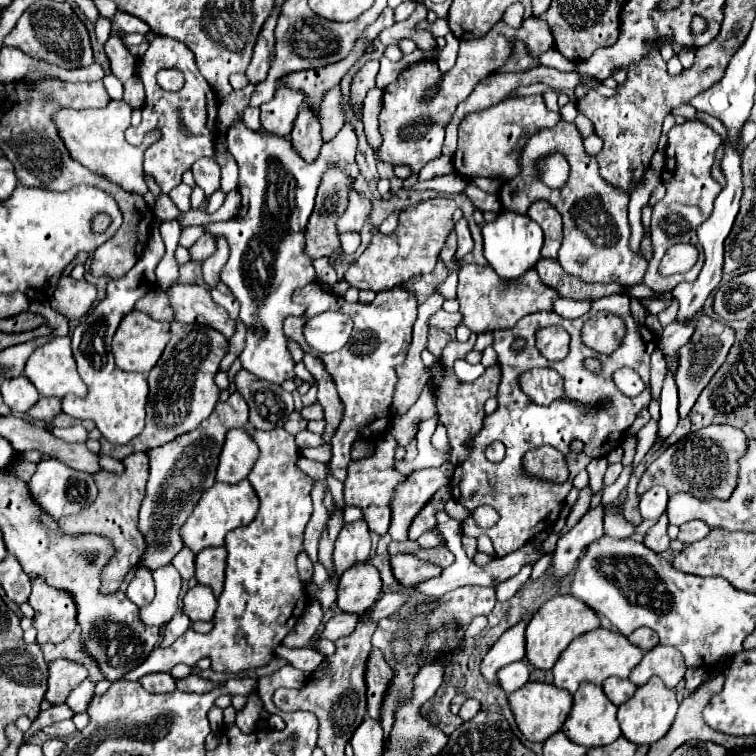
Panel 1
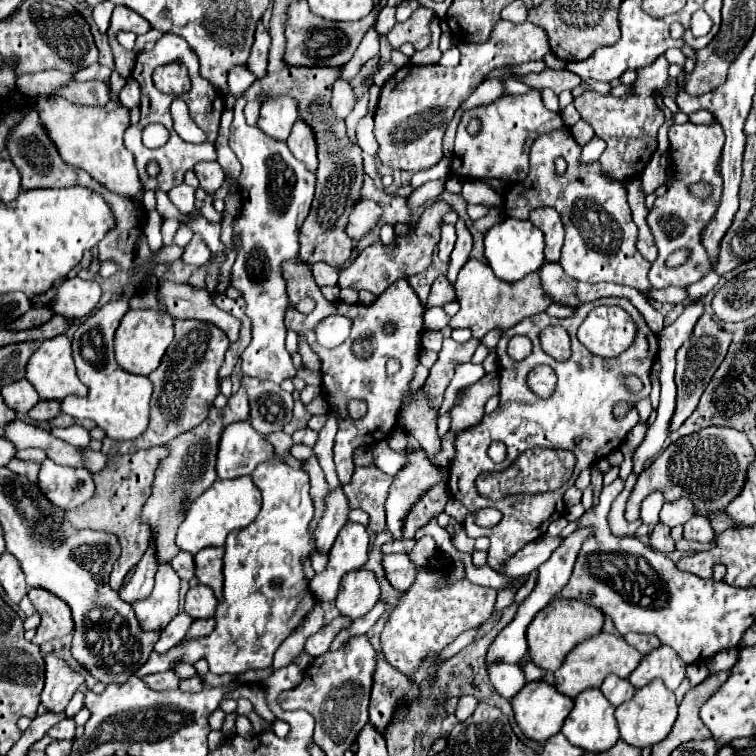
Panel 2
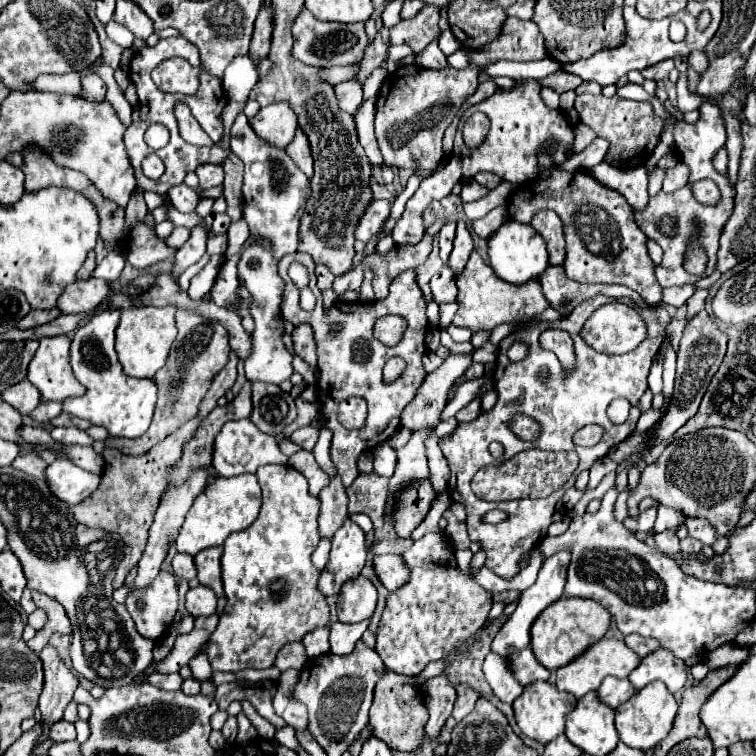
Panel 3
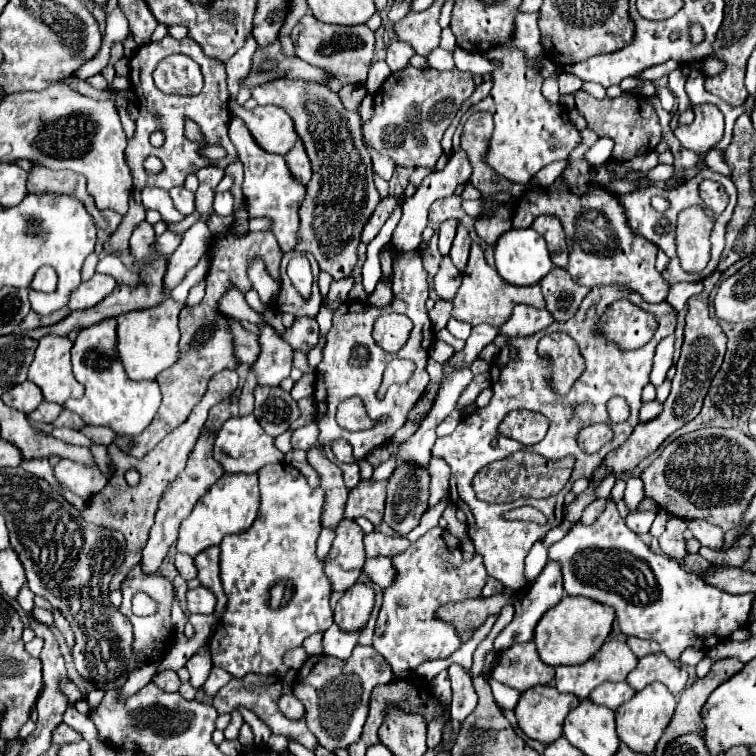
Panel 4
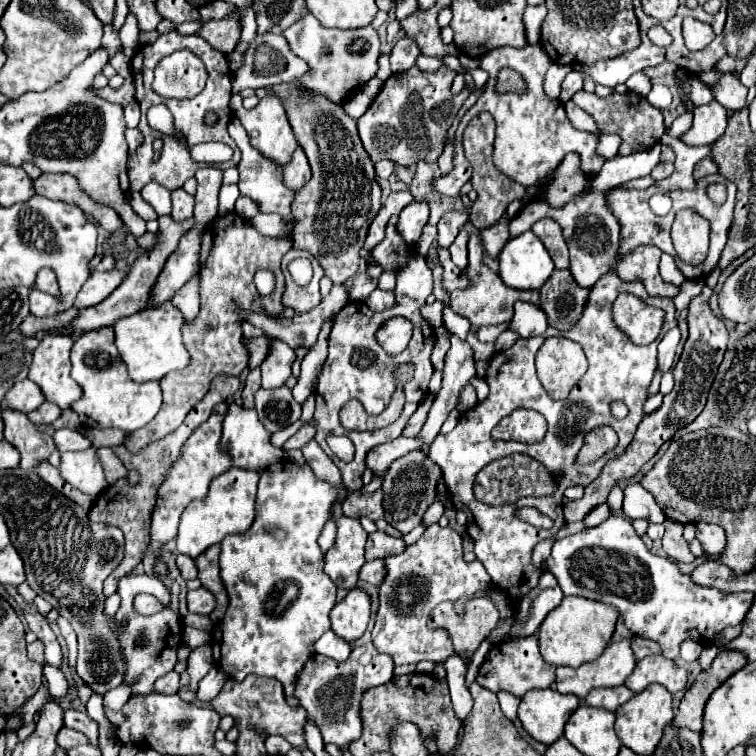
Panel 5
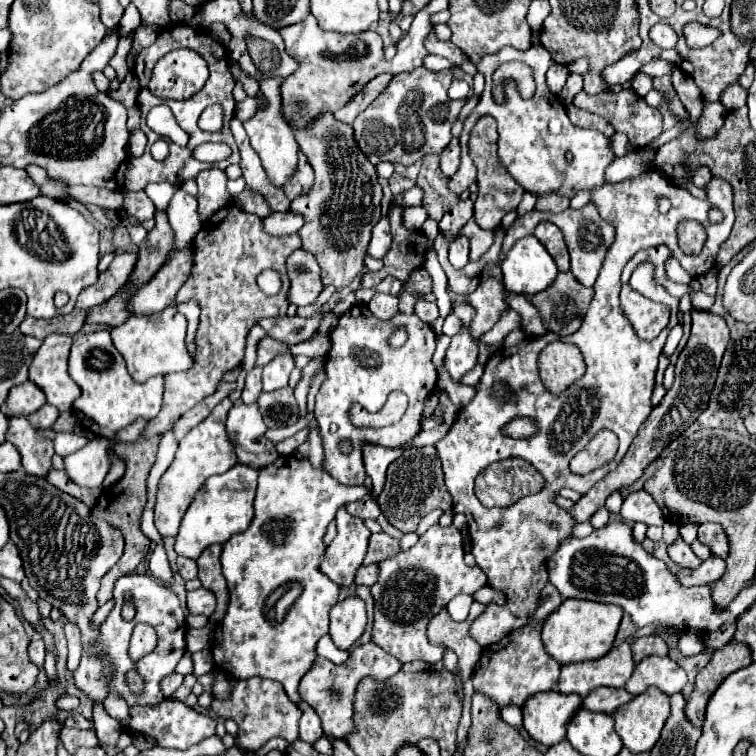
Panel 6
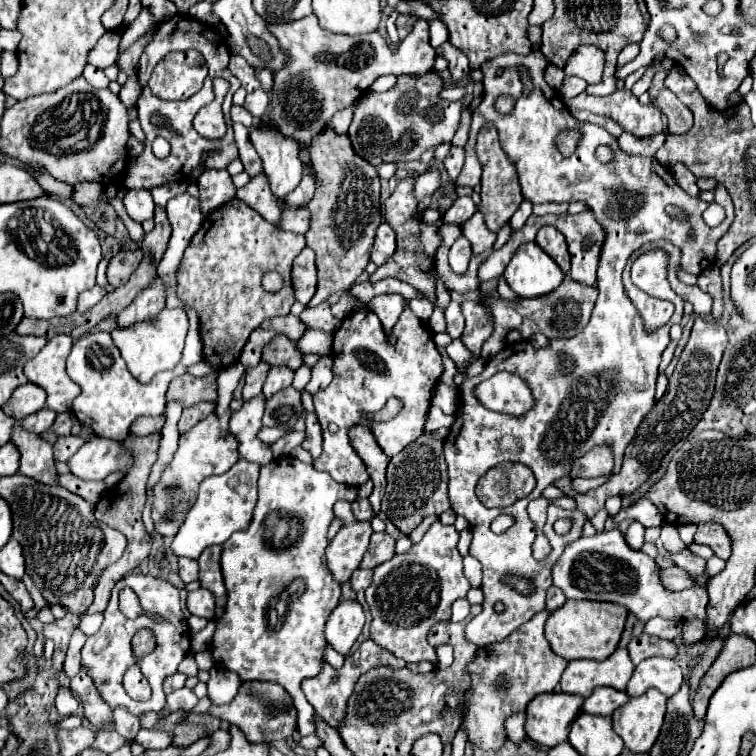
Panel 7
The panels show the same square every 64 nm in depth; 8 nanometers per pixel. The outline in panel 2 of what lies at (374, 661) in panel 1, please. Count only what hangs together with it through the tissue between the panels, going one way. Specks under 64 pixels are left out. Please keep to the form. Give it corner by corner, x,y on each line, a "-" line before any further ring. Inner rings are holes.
378,652
370,694
370,724
384,732
392,718
392,712
406,696
418,698
420,692
416,686
408,682
408,678
402,672
396,672
396,668
392,668
388,660
384,660
382,652

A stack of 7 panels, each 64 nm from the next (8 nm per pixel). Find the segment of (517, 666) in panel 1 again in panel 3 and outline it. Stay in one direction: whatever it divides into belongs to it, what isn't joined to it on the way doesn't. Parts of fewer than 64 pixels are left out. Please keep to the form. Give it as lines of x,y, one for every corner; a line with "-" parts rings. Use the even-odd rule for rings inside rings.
488,654
482,670
484,670
484,676
486,676
488,684
492,686
494,694
502,702
512,704
520,696
522,684
516,684
516,680
512,680
512,672
508,672
508,662
502,656

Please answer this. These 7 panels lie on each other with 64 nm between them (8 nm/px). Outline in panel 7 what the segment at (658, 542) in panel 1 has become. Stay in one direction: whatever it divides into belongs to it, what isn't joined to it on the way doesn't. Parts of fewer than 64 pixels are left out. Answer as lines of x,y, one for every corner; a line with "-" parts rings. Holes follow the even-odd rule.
684,548
682,552
672,554
672,560
674,560
674,564
676,564
676,566
680,566
682,570
686,570
686,572
696,580
696,584
698,584
698,586
706,586
706,582
708,582
708,576
704,576
706,560
702,560
702,558
698,558
698,556
694,556
688,548

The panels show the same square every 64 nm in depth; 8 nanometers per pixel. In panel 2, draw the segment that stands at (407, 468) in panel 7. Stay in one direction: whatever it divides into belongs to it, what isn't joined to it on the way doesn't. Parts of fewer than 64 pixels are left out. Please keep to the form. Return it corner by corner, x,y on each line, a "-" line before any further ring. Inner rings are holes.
436,484
434,488
430,488
412,508
412,512
408,514
406,522
404,522
404,538
414,538
414,534
426,526
432,518
436,518
440,512
444,512
446,502
450,500
448,494
448,486
446,484

